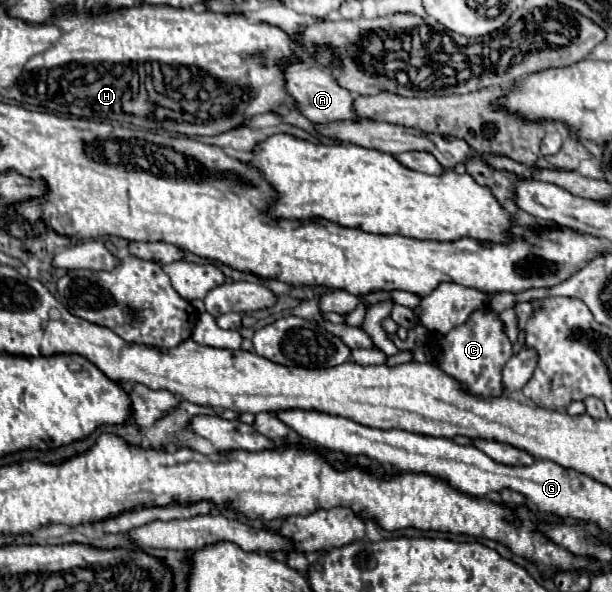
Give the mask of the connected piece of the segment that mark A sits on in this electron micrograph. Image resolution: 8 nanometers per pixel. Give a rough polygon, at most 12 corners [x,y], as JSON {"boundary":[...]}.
{"boundary":[[286,66],[286,88],[316,124],[358,122],[354,94],[330,70]]}

